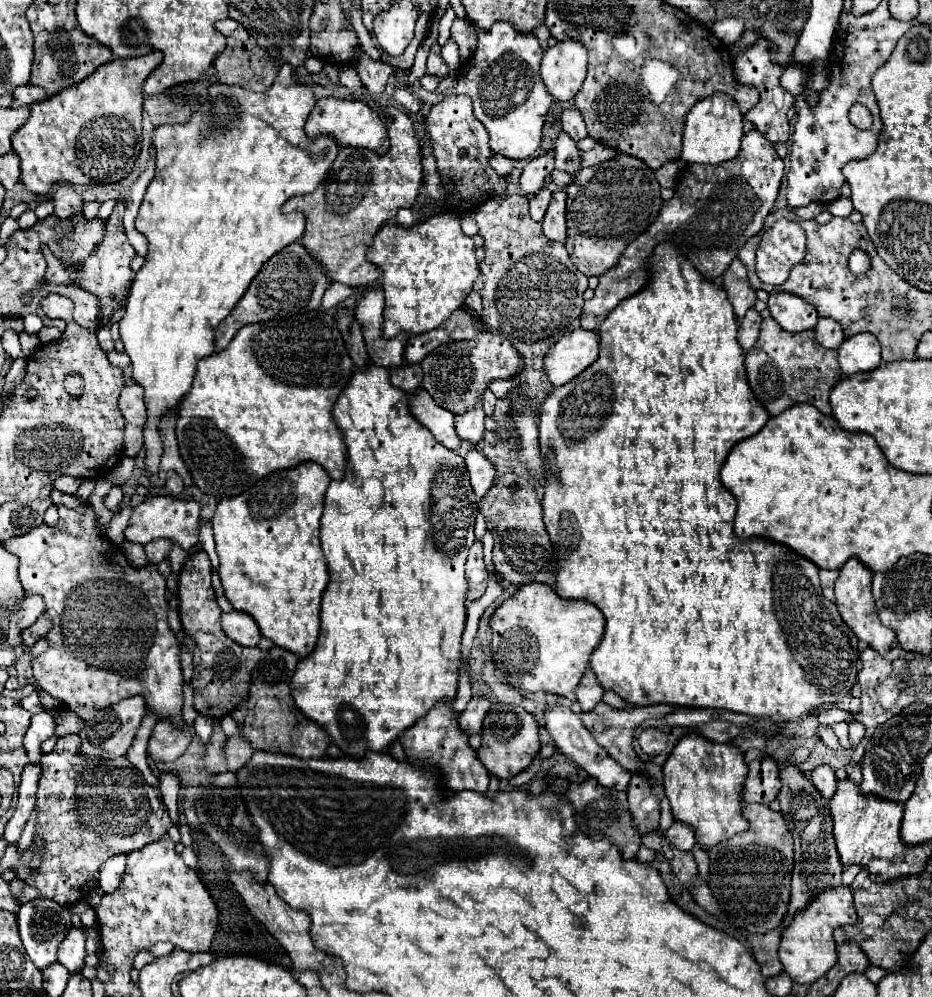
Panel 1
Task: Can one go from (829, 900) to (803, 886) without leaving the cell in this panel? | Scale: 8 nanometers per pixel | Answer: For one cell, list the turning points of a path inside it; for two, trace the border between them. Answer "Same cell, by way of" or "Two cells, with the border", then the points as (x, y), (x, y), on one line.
Two cells, with the border (781, 929), (789, 926), (793, 916), (799, 910), (802, 910), (817, 894), (821, 894), (828, 887), (835, 887), (841, 884)

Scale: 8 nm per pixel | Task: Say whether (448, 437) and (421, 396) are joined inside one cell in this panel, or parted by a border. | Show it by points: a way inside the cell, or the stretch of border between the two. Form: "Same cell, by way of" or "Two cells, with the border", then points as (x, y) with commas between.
Same cell, by way of (432, 420)

